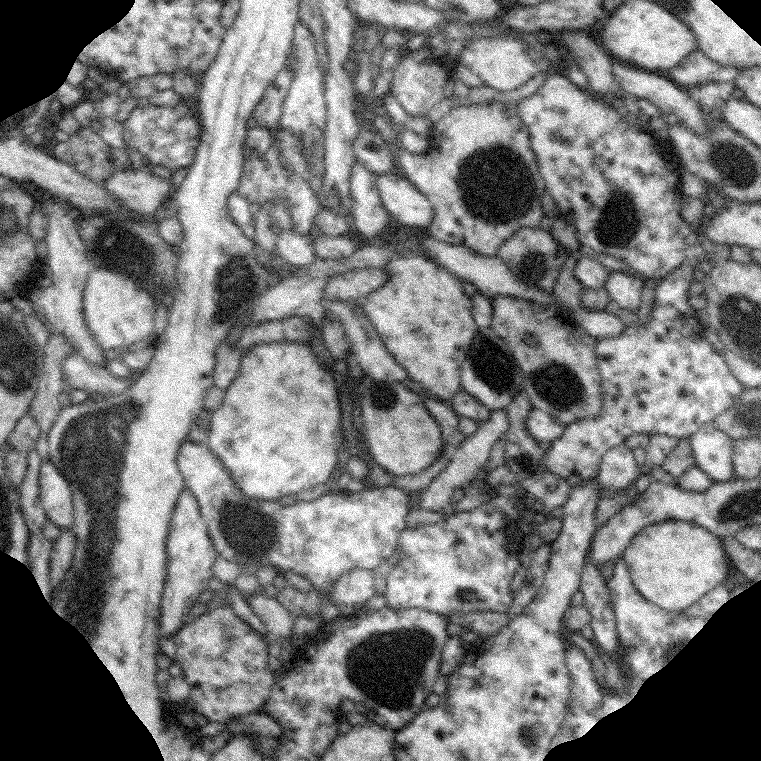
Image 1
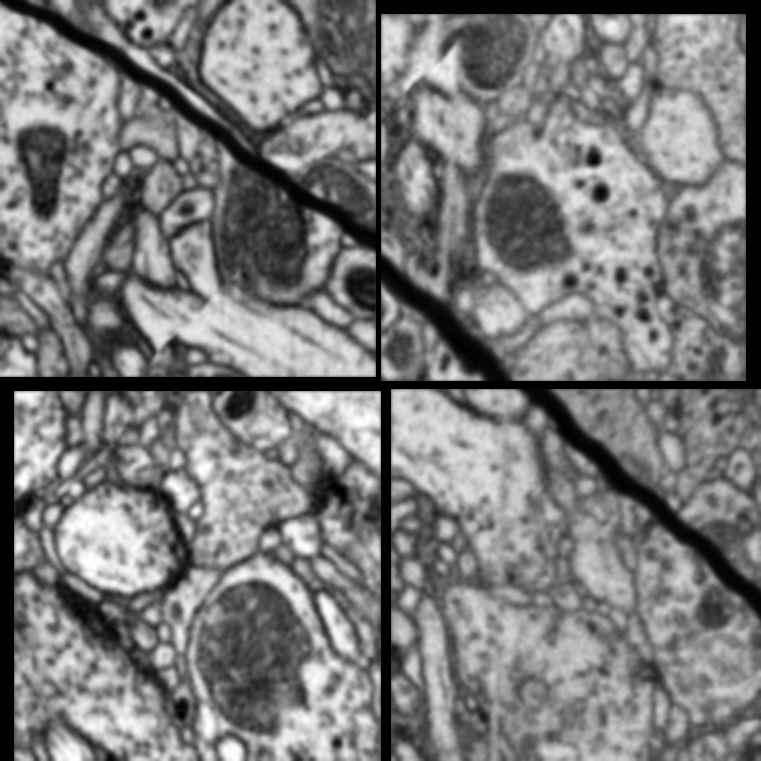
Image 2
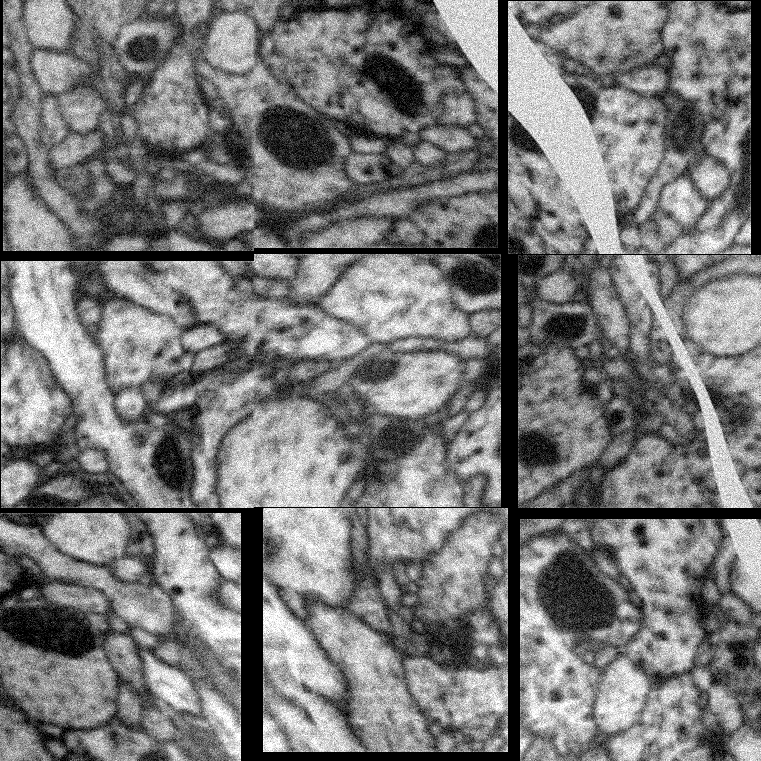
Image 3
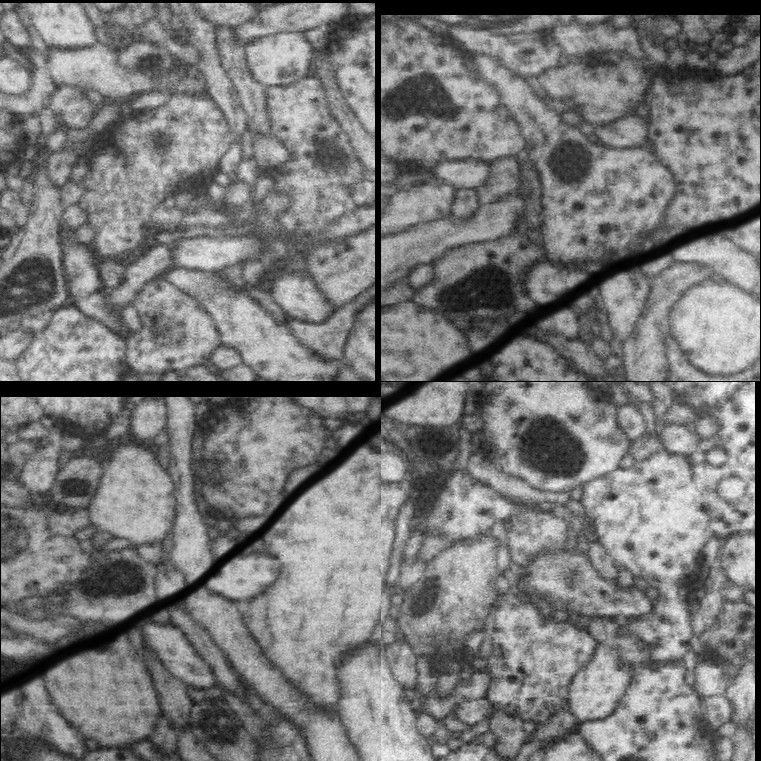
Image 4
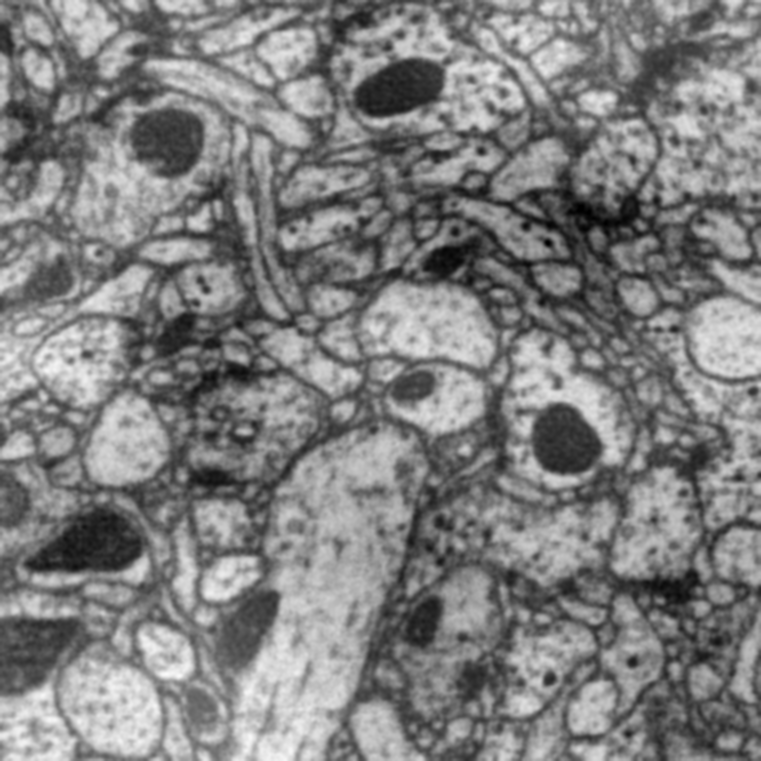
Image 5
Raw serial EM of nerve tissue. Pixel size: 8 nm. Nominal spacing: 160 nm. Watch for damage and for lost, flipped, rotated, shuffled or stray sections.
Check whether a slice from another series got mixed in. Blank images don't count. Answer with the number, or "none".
2

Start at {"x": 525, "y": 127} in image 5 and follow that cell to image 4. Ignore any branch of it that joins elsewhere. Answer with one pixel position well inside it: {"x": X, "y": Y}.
{"x": 506, "y": 174}

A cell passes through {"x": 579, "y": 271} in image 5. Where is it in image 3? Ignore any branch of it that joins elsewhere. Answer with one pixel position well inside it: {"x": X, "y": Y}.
{"x": 559, "y": 287}

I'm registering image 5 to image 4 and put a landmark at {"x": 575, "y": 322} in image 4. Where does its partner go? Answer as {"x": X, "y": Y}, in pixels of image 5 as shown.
{"x": 588, "y": 322}

